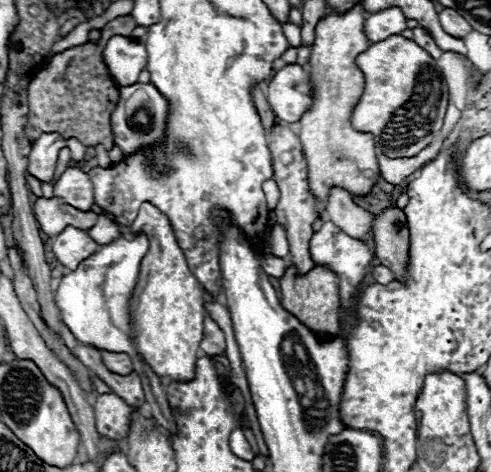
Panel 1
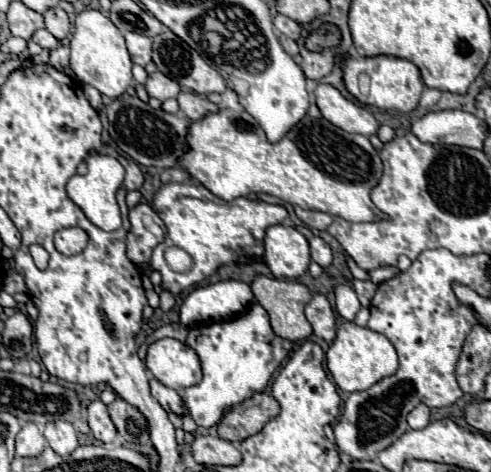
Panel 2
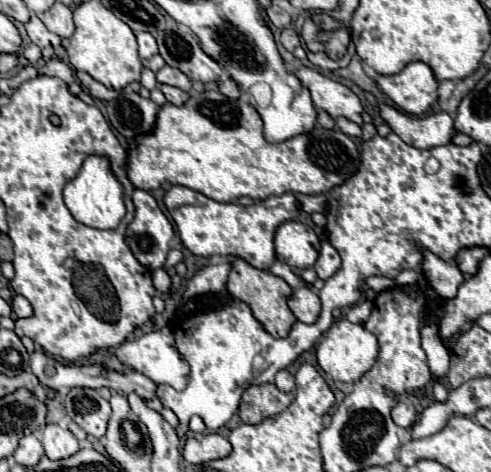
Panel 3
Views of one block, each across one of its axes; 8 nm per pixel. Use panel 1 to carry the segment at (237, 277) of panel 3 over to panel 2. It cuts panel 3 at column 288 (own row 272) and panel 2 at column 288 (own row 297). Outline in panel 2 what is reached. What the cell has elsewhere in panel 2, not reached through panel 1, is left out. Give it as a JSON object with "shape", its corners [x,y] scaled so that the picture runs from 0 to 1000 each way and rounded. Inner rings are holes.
{"shape":[[[521,585],[509,602],[513,623],[521,631],[521,640],[546,661],[550,669],[550,686],[554,699],[582,720],[619,720],[635,708],[635,691],[627,686],[623,669],[619,669],[619,648],[631,640],[635,623],[627,619],[627,610],[603,593],[566,593],[566,589],[546,589],[546,585]]]}

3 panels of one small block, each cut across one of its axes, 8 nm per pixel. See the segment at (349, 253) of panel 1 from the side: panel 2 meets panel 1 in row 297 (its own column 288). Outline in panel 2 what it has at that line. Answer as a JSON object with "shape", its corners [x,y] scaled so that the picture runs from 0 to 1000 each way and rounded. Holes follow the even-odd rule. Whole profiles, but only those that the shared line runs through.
{"shape":[[[513,644],[509,657],[485,674],[383,695],[379,729],[403,750],[411,809],[375,822],[367,839],[395,894],[411,907],[440,903],[473,860],[509,843],[517,831],[534,831],[578,758],[595,746],[595,725],[554,703],[546,665],[530,644]]]}

